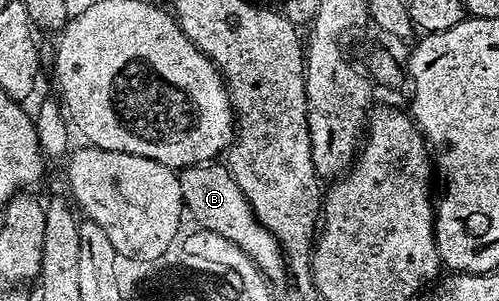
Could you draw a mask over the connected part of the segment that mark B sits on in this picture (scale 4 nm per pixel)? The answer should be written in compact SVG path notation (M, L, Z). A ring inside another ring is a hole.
M217 164L190 165L178 173L178 182L182 192L182 203L187 214L195 217L197 224L208 231L216 231L216 235L224 235L230 239L256 263L263 277L271 283L287 280L288 258L282 245L268 227L254 217L248 199L244 199L244 191L236 183L236 179L228 171L218 173Z

